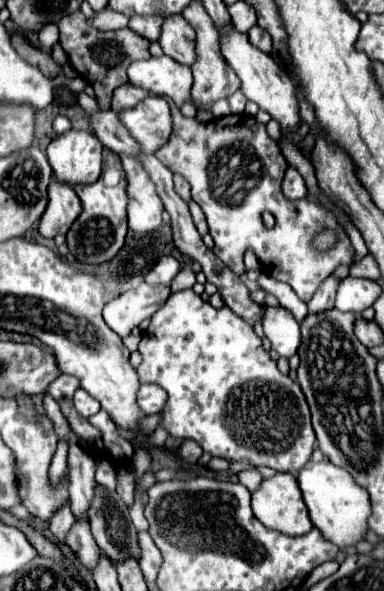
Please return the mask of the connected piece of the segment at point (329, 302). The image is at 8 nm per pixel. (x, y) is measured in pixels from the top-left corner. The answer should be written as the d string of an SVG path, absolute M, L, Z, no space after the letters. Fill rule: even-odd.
M332 276L326 278L322 286L316 290L316 294L312 296L312 300L308 302L308 310L316 314L316 312L326 312L328 308L334 308L336 288L338 288L338 280Z

